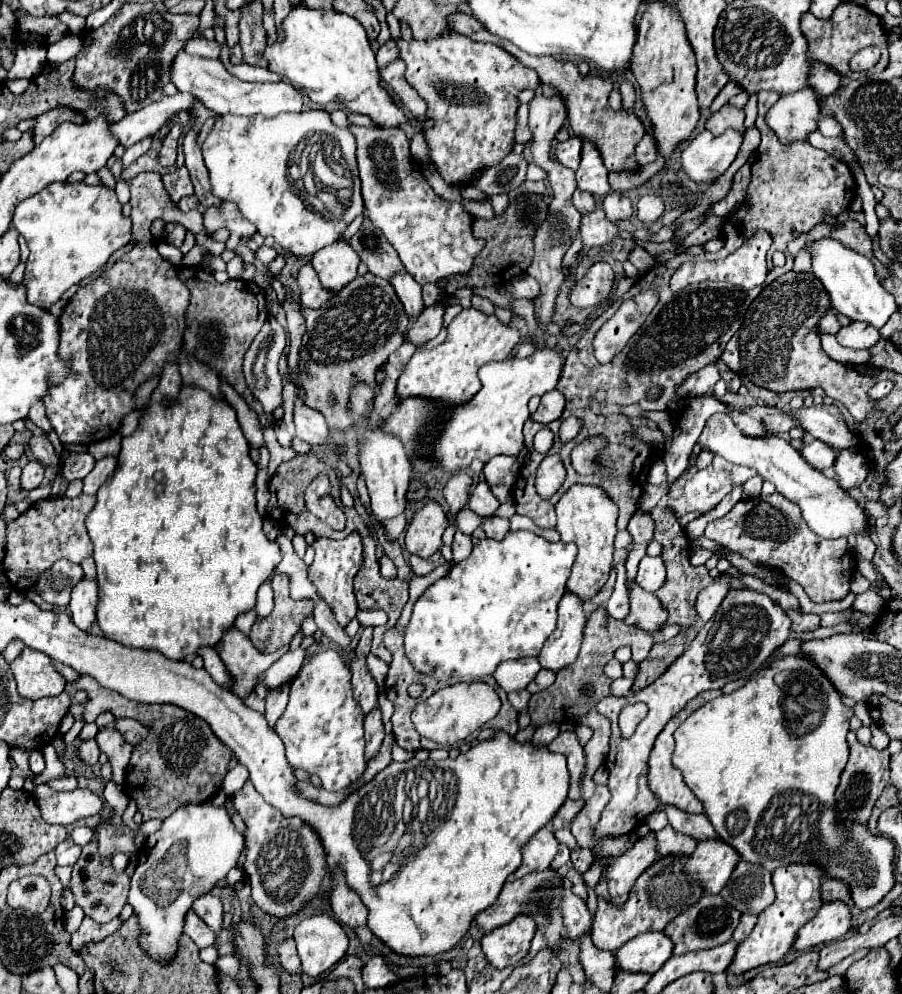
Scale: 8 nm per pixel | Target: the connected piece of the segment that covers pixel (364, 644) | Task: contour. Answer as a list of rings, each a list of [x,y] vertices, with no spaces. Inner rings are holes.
[[[364,628],[360,634],[360,642],[356,646],[356,660],[352,664],[354,700],[360,704],[362,712],[366,712],[366,714],[378,708],[376,682],[366,668],[366,656],[370,652],[370,642],[372,642],[372,628]]]

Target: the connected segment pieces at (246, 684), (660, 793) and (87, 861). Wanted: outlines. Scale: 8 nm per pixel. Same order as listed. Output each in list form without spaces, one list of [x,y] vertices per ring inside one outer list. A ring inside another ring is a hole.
[[[234,626],[224,634],[222,638],[222,650],[220,658],[224,660],[230,676],[232,676],[232,694],[240,700],[246,700],[256,686],[258,676],[270,668],[284,652],[286,648],[280,648],[274,654],[260,654],[248,636],[244,636]]]
[[[706,690],[706,692],[702,692],[700,696],[696,696],[694,700],[690,700],[668,724],[666,724],[666,728],[664,728],[664,732],[660,732],[658,734],[658,738],[656,738],[656,744],[654,744],[654,750],[652,750],[652,754],[650,754],[650,762],[648,762],[648,766],[650,766],[650,770],[648,770],[648,784],[650,784],[650,788],[652,788],[652,792],[660,798],[660,802],[662,804],[676,804],[678,808],[682,808],[682,810],[686,810],[686,812],[694,812],[694,814],[698,814],[698,812],[704,812],[704,806],[702,806],[702,802],[694,796],[694,792],[684,784],[684,778],[682,778],[682,772],[678,772],[678,768],[672,764],[672,754],[674,754],[674,744],[676,744],[676,740],[674,740],[674,732],[676,732],[676,728],[692,714],[692,712],[696,712],[700,706],[704,706],[704,704],[708,704],[710,700],[714,700],[714,698],[718,698],[722,692],[720,690]]]
[[[92,840],[90,844],[86,844],[82,848],[82,856],[80,856],[78,864],[72,868],[70,890],[74,894],[74,902],[78,906],[82,906],[84,914],[94,918],[96,922],[104,924],[104,922],[110,922],[112,918],[120,916],[120,910],[126,904],[126,896],[130,890],[130,878],[126,876],[126,872],[120,872],[120,874],[114,872],[112,866],[100,866],[100,854]]]

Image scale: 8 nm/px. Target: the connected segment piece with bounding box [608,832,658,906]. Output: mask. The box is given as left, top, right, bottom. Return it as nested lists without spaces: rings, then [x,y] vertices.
[[[648,832],[646,836],[638,838],[628,852],[618,856],[608,866],[610,900],[616,906],[626,902],[634,880],[656,860],[656,856],[658,856],[656,854],[656,834]]]

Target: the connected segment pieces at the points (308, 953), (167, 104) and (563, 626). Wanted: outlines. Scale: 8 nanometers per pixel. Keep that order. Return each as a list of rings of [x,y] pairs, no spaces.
[[[318,914],[302,920],[294,930],[298,956],[304,974],[320,976],[342,960],[348,950],[344,928],[328,914]]]
[[[178,92],[174,96],[164,96],[162,100],[126,114],[120,122],[112,124],[112,132],[114,136],[118,136],[122,146],[132,146],[138,140],[144,140],[148,136],[154,136],[172,116],[176,116],[180,110],[190,110],[194,104],[198,102],[198,98],[194,98],[194,94],[190,92]]]
[[[566,592],[558,604],[558,626],[538,656],[542,668],[556,672],[576,660],[582,646],[584,624],[582,600],[572,592]]]

